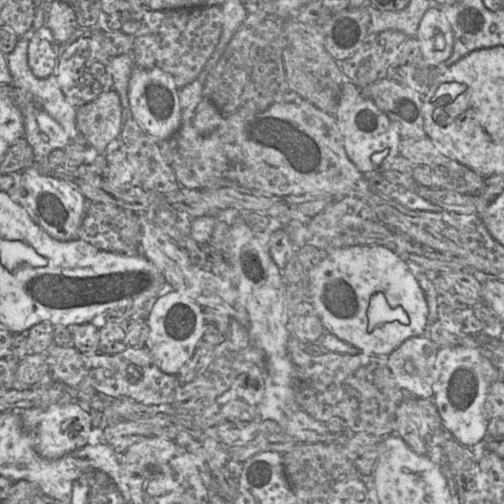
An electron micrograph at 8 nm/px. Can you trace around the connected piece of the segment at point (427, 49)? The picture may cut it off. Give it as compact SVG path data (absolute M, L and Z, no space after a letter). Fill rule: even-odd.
M431 6L425 12L416 37L420 43L422 55L430 65L444 63L452 54L454 33L441 7ZM437 34L443 34L445 39L445 47L442 50L434 47L434 36Z

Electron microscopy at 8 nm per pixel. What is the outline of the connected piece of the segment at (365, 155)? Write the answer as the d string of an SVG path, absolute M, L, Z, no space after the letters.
M345 81L341 87L336 104L335 120L345 152L360 172L369 173L379 170L380 166L375 166L371 160L376 152L389 150L385 162L391 162L399 156L402 137L397 127L353 81Z

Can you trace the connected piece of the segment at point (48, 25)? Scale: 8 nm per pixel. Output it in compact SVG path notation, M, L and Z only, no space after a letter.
M54 1L46 11L40 30L46 30L59 46L65 43L77 28L77 18L73 9L64 1Z

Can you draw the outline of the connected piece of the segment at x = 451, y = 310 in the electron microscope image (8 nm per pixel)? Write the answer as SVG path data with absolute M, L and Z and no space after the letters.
M438 297L438 320L457 335L480 334L485 324L475 315L471 306L457 302L453 297Z

